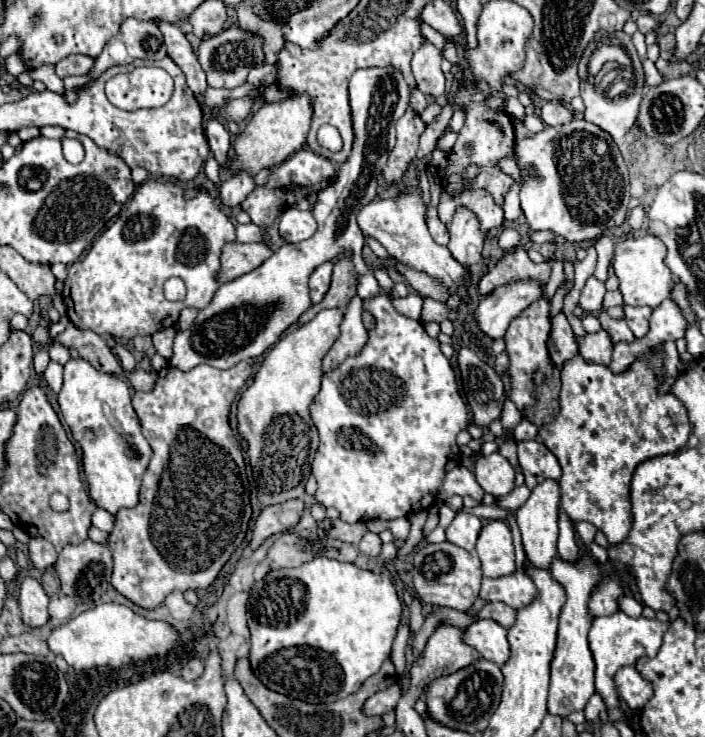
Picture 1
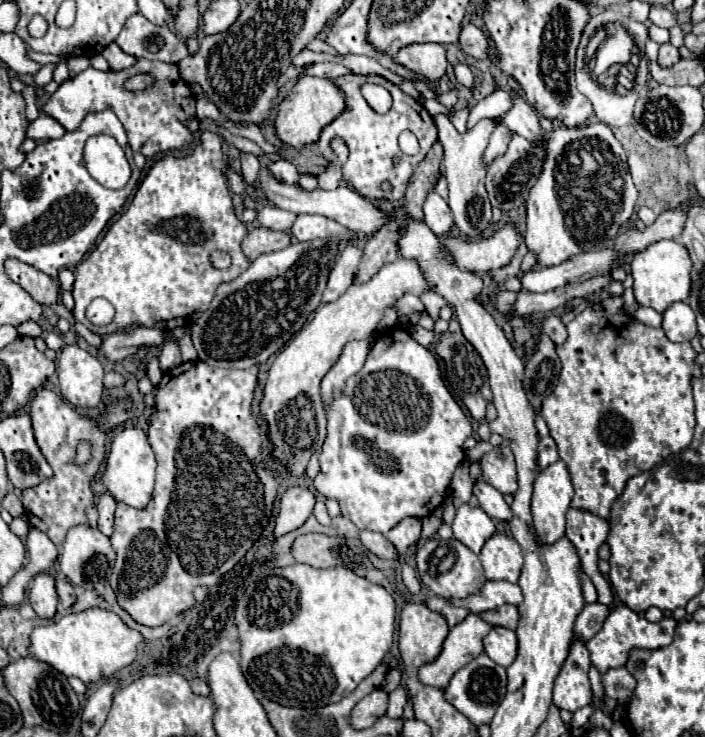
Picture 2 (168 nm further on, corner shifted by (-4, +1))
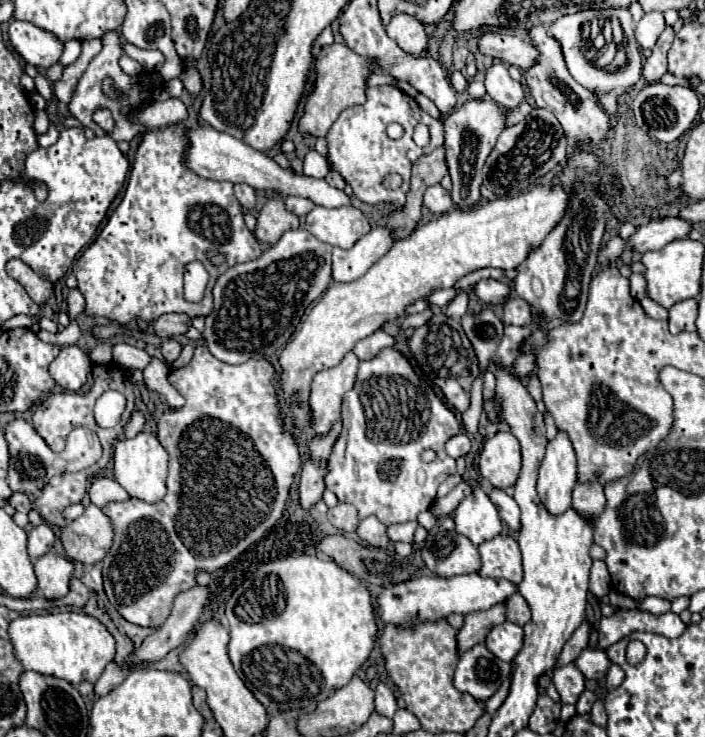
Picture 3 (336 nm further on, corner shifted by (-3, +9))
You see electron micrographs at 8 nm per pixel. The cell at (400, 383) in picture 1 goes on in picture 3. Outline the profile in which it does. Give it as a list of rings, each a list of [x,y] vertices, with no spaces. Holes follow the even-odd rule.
[[[385,347],[375,357],[361,361],[357,381],[343,397],[341,421],[343,431],[325,463],[325,487],[333,491],[341,503],[355,505],[359,519],[375,515],[383,525],[415,521],[421,511],[431,507],[437,487],[457,471],[455,459],[445,453],[445,443],[453,435],[459,435],[463,425],[457,419],[457,413],[435,393],[431,383],[425,383],[415,373],[409,359],[395,347]],[[425,449],[435,449],[437,459],[423,463],[421,453]]]

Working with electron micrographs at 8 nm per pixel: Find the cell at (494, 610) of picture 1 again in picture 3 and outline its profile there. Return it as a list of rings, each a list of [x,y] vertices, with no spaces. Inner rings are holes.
[[[519,593],[511,595],[511,599],[505,601],[505,615],[507,615],[507,621],[517,623],[521,627],[531,619],[529,605],[527,605],[527,601]]]

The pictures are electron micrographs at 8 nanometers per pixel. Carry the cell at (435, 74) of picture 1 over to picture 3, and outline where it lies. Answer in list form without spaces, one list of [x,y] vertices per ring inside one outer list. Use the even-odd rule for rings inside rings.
[[[395,15],[385,27],[387,35],[407,53],[421,55],[429,51],[429,35],[425,27],[411,15]]]

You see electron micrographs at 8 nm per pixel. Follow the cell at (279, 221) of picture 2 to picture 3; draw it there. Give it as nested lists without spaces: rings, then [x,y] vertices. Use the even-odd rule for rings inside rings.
[[[285,197],[285,207],[287,207],[287,211],[291,211],[293,215],[303,217],[303,215],[307,215],[315,205],[313,205],[309,199],[303,199],[303,197]]]

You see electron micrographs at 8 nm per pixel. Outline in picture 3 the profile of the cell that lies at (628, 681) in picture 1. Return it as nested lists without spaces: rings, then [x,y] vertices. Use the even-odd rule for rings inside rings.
[[[585,649],[577,659],[575,659],[575,665],[581,669],[581,673],[587,677],[587,679],[593,679],[593,681],[599,681],[607,675],[609,667],[611,667],[611,659],[607,659],[607,653],[601,651],[601,649]]]

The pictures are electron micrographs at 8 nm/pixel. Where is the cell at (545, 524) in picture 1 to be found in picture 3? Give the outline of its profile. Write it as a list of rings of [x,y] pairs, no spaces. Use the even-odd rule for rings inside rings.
[[[565,433],[549,441],[547,453],[541,461],[537,493],[543,507],[551,515],[563,515],[571,507],[571,491],[577,483],[575,451]]]

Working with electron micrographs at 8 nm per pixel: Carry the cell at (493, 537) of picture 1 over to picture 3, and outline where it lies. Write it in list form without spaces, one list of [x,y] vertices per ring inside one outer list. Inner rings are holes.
[[[497,535],[491,541],[479,545],[481,555],[481,575],[493,579],[509,579],[513,583],[521,583],[521,551],[519,543],[509,535]]]

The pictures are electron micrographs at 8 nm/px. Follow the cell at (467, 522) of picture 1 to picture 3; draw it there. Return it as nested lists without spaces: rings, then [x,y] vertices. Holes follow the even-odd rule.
[[[475,489],[465,497],[455,509],[453,519],[457,533],[465,535],[473,545],[481,545],[483,541],[497,537],[503,529],[497,509],[483,489]]]

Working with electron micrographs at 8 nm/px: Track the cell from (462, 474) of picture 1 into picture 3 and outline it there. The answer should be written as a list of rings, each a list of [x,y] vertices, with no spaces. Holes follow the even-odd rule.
[[[493,487],[489,491],[489,499],[495,503],[497,511],[499,511],[499,517],[511,527],[511,529],[519,529],[519,507],[515,503],[513,497],[509,497],[503,489],[497,489]]]

